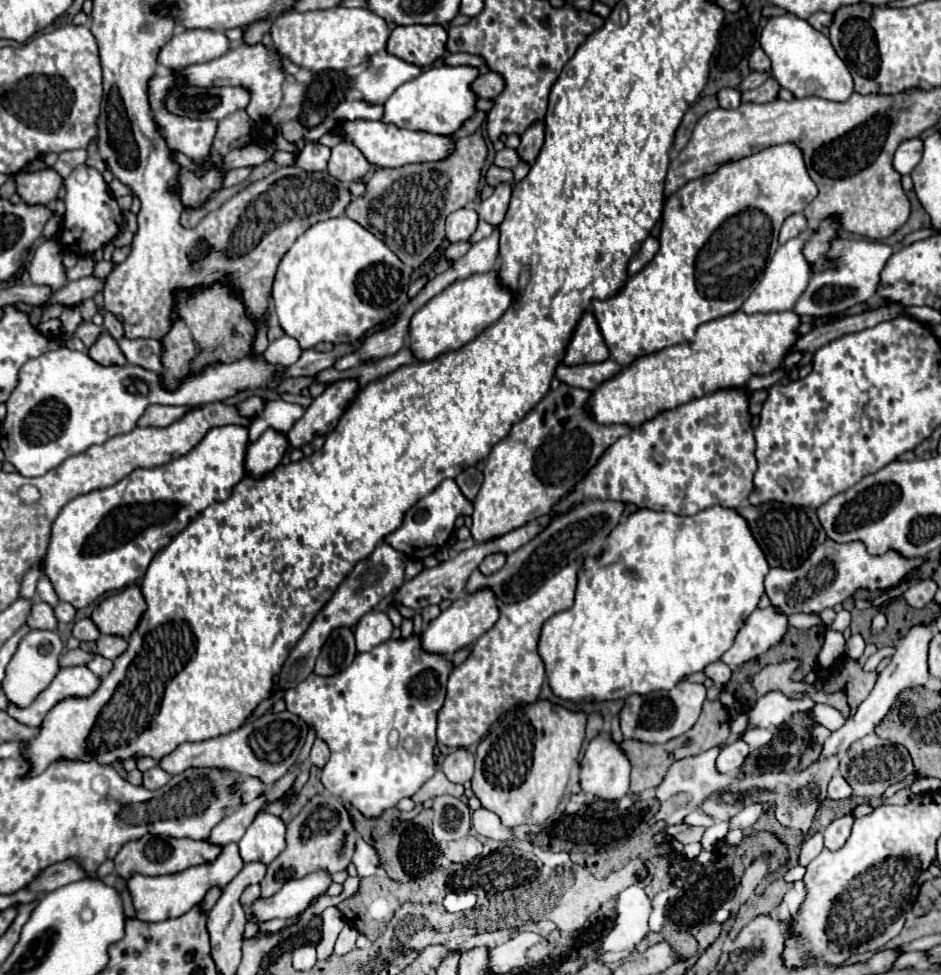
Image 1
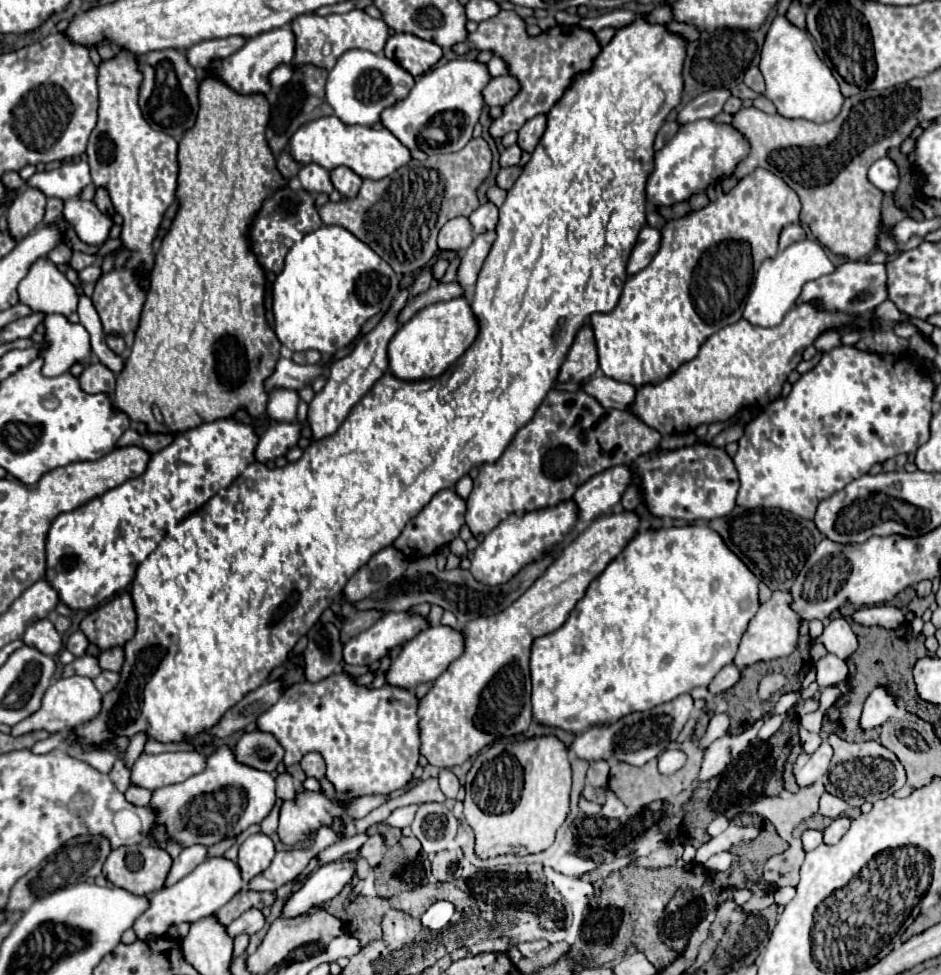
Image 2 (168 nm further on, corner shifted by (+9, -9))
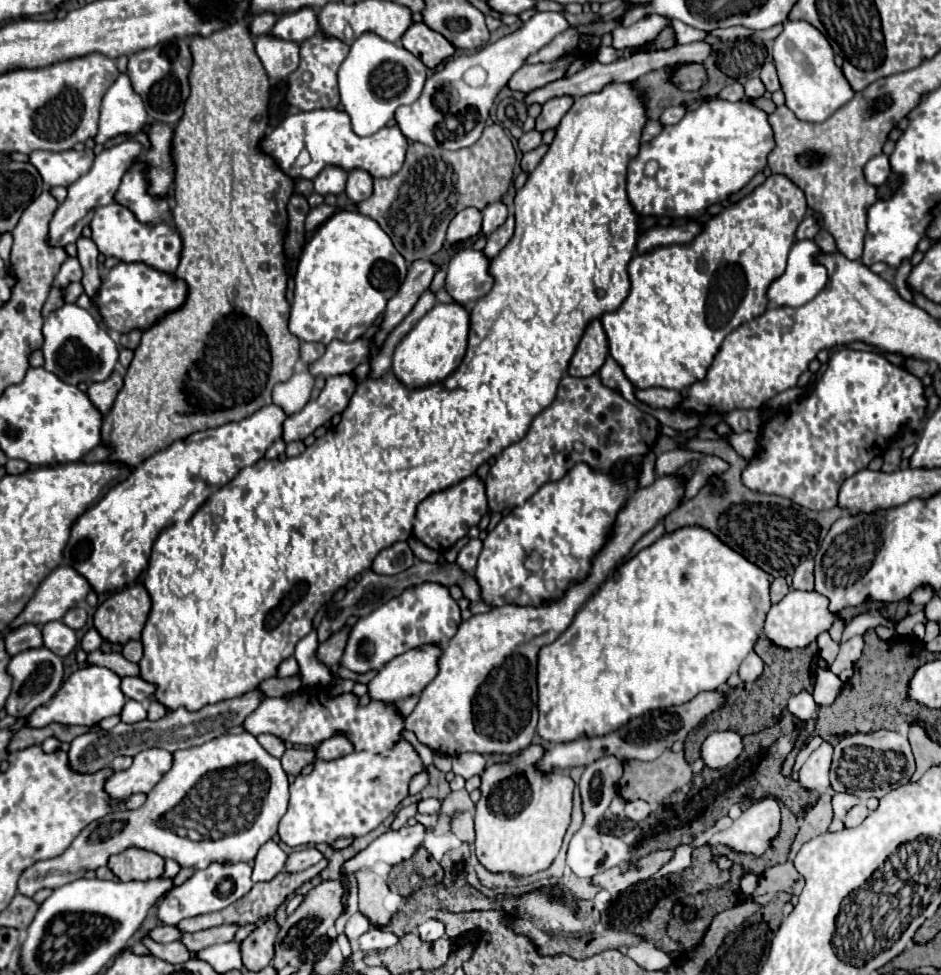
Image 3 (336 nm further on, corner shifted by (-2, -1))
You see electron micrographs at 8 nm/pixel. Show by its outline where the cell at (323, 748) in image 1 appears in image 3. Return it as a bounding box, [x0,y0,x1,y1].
[316,736,354,760]

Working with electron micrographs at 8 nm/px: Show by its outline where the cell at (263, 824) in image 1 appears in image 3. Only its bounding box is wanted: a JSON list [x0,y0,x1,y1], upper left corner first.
[252,840,286,882]

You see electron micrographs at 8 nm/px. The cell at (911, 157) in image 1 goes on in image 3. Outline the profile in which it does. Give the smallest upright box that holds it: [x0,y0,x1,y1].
[864,154,892,186]

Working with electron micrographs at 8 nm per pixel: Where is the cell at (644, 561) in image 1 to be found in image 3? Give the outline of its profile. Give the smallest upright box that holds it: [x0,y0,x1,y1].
[538,528,770,742]

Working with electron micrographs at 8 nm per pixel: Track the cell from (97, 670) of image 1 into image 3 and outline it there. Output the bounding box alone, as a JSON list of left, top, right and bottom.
[122,676,154,702]

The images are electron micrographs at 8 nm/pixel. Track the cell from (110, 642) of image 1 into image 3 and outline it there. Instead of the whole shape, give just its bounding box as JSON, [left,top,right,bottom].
[122,640,142,662]

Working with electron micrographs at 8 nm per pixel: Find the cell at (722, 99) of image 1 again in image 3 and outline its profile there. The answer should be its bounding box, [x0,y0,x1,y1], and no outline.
[744,78,764,98]

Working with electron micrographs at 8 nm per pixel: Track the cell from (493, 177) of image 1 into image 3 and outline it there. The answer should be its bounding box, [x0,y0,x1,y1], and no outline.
[520,146,548,172]

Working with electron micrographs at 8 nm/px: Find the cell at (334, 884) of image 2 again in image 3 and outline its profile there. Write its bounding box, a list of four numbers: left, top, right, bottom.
[340,826,424,876]

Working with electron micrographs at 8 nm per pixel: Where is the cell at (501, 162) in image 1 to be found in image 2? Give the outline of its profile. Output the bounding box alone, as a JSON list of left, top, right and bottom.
[501,144,523,168]

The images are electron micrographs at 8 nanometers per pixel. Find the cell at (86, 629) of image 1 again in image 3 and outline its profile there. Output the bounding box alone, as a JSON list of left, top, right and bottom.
[80,628,102,652]

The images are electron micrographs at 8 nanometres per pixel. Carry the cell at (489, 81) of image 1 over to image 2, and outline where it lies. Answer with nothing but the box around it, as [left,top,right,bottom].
[483,76,521,106]

